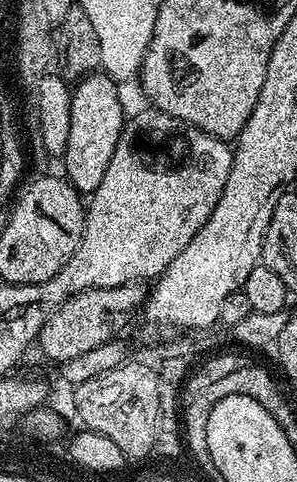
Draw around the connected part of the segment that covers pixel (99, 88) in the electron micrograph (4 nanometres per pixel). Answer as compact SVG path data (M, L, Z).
M105 72L87 74L72 90L72 129L68 131L64 174L83 196L89 196L96 188L100 188L100 180L104 180L112 152L116 152L116 140L120 140L124 113L118 90L119 83Z

